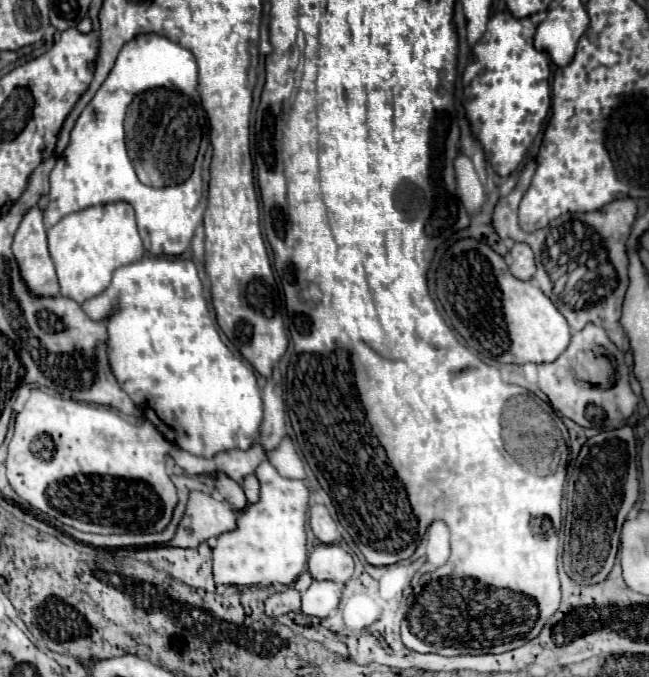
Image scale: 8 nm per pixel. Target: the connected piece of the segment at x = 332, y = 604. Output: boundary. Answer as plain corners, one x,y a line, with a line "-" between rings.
313,581
311,587
303,593
303,613
313,617
327,617
337,609
341,601
341,585
335,581

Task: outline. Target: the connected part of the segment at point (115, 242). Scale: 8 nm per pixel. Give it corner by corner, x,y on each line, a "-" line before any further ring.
127,203
95,205
77,213
65,215
57,225
47,229
49,253
53,257
61,295
83,303
103,293
117,267
139,261
145,255
141,237
135,225
135,211

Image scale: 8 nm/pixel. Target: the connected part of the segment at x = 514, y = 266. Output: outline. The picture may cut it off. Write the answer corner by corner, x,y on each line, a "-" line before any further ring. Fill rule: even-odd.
515,243
511,247
511,267
509,267
509,271
521,281
529,281
533,277
535,265
533,265
533,251
529,249
529,245

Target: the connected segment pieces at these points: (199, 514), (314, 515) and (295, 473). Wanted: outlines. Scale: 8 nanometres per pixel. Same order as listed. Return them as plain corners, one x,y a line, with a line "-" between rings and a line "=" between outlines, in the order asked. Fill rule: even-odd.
191,491
185,517
169,541
171,547
197,547
209,537
235,529
235,517
227,501
215,501
203,491
=
313,505
311,507
311,527
313,527
313,533
315,537
321,541
321,543
335,543
339,541
339,531
337,531
337,525
329,513
329,509
325,505
=
285,437
281,441
281,445
271,453
271,461
283,477
289,477
289,479
303,479
305,477
303,463
301,463
301,459
293,447
291,437

